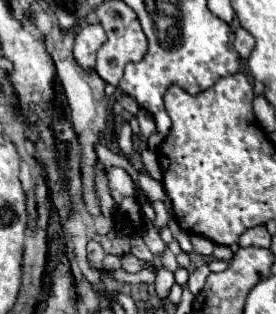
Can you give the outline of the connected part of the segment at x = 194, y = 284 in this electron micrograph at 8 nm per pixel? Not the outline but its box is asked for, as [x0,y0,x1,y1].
[188,264,210,295]

